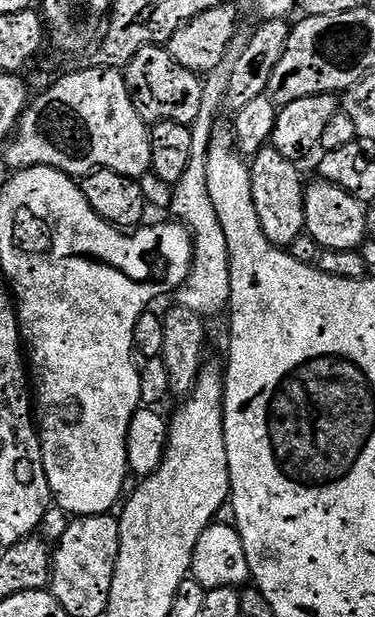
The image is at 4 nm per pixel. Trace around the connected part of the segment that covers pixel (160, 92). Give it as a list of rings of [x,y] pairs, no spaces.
[[[164,45],[144,46],[129,61],[123,70],[129,93],[137,103],[137,111],[146,123],[183,122],[193,124],[205,106],[205,90],[201,87],[202,79],[192,74],[183,64],[179,64],[171,56]]]

